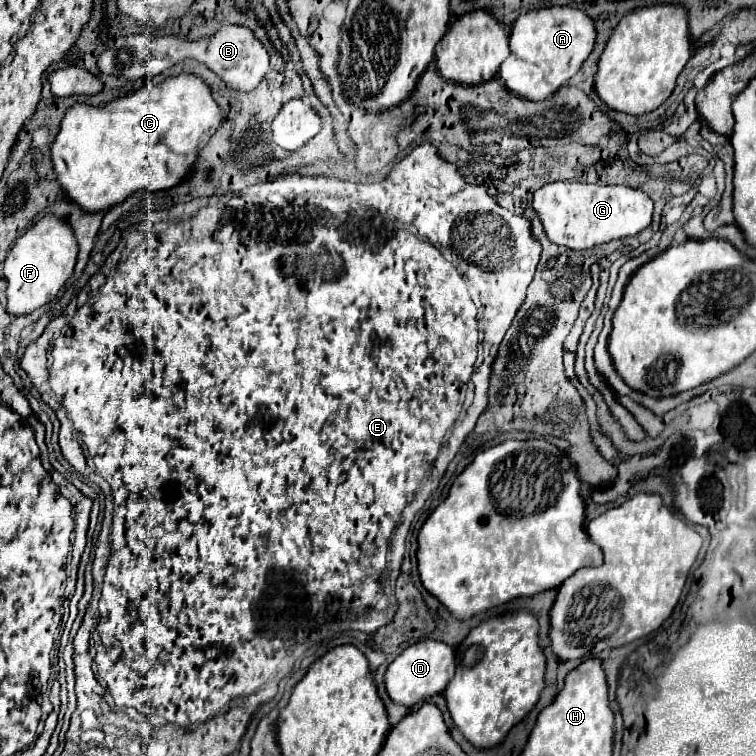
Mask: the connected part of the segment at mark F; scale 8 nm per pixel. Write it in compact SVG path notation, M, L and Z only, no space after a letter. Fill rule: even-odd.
M53 214L43 216L21 238L17 238L3 262L3 276L7 280L7 314L29 314L51 302L73 274L77 252L79 246L71 226Z

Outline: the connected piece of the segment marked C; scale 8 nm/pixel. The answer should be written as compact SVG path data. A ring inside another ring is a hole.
M179 74L155 86L147 82L141 90L105 106L71 106L61 122L59 134L51 142L53 170L57 174L57 182L73 202L87 212L105 212L141 188L167 190L177 186L187 176L199 156L199 150L209 142L219 124L221 108L201 78Z

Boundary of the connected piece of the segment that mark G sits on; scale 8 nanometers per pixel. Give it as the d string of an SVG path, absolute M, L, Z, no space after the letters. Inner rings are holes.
M551 182L535 192L533 210L551 242L571 250L585 250L609 240L639 234L651 224L653 200L645 192L629 186Z

